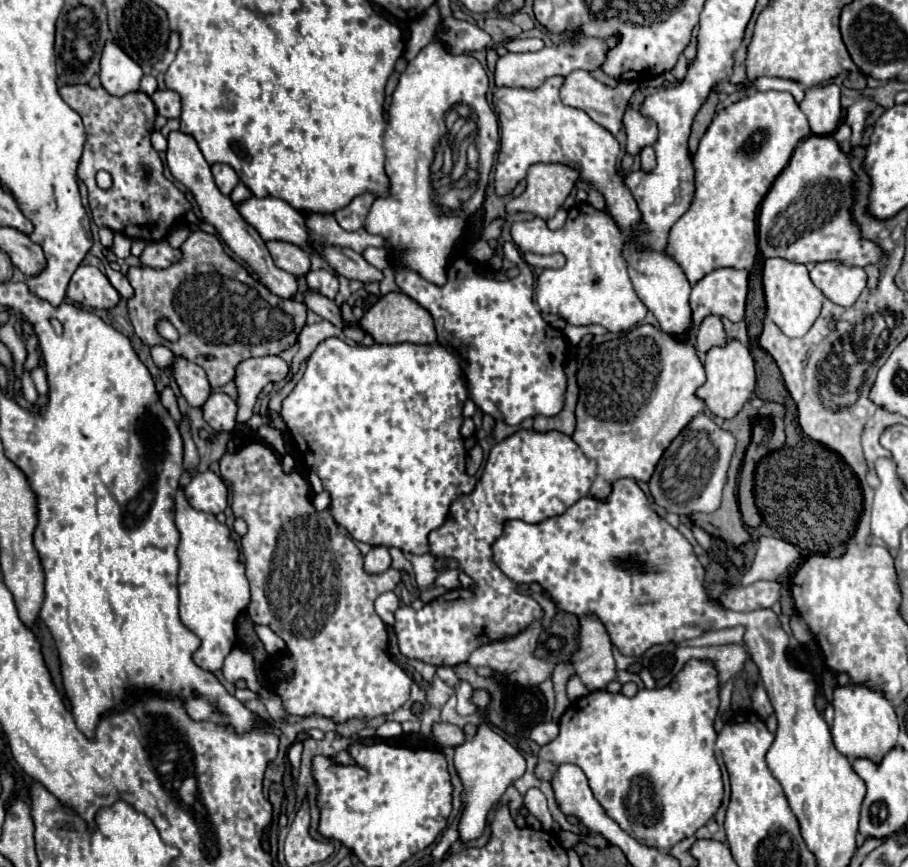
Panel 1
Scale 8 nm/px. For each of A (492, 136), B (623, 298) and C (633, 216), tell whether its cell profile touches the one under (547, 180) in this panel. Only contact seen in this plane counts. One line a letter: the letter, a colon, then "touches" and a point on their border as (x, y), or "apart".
A: apart
B: touches (541, 218)
C: touches (555, 163)

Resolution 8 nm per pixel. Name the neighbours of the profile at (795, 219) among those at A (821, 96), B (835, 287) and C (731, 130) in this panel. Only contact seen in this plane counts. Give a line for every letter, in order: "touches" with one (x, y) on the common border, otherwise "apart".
A: touches (822, 135)
B: touches (839, 261)
C: touches (771, 187)

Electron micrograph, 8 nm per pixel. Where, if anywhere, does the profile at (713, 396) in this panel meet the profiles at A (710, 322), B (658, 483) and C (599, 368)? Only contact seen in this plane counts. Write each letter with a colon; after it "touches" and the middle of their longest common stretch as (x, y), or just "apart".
A: touches (717, 345)
B: touches (712, 415)
C: touches (701, 385)

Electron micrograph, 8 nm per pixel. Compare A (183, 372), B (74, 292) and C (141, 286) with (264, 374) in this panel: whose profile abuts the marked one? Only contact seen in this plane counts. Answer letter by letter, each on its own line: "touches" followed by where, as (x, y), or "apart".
A: apart
B: apart
C: touches (250, 358)

